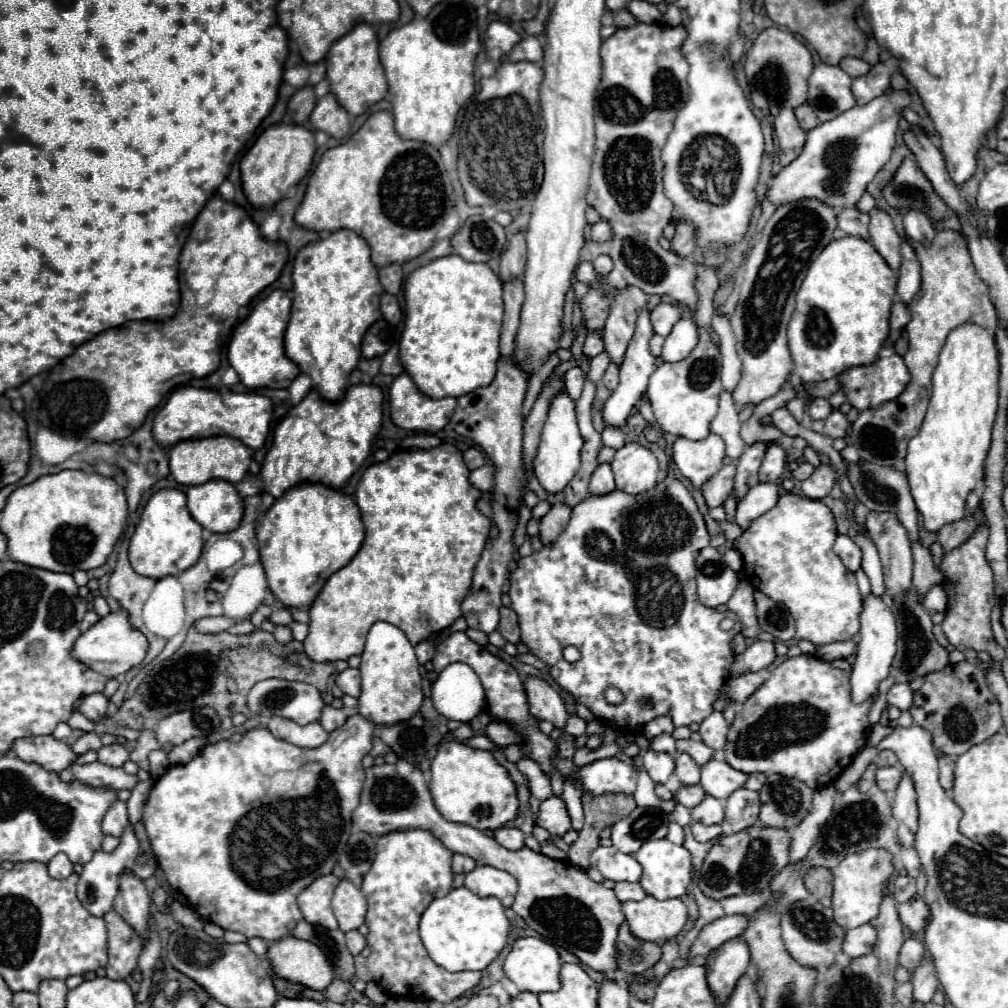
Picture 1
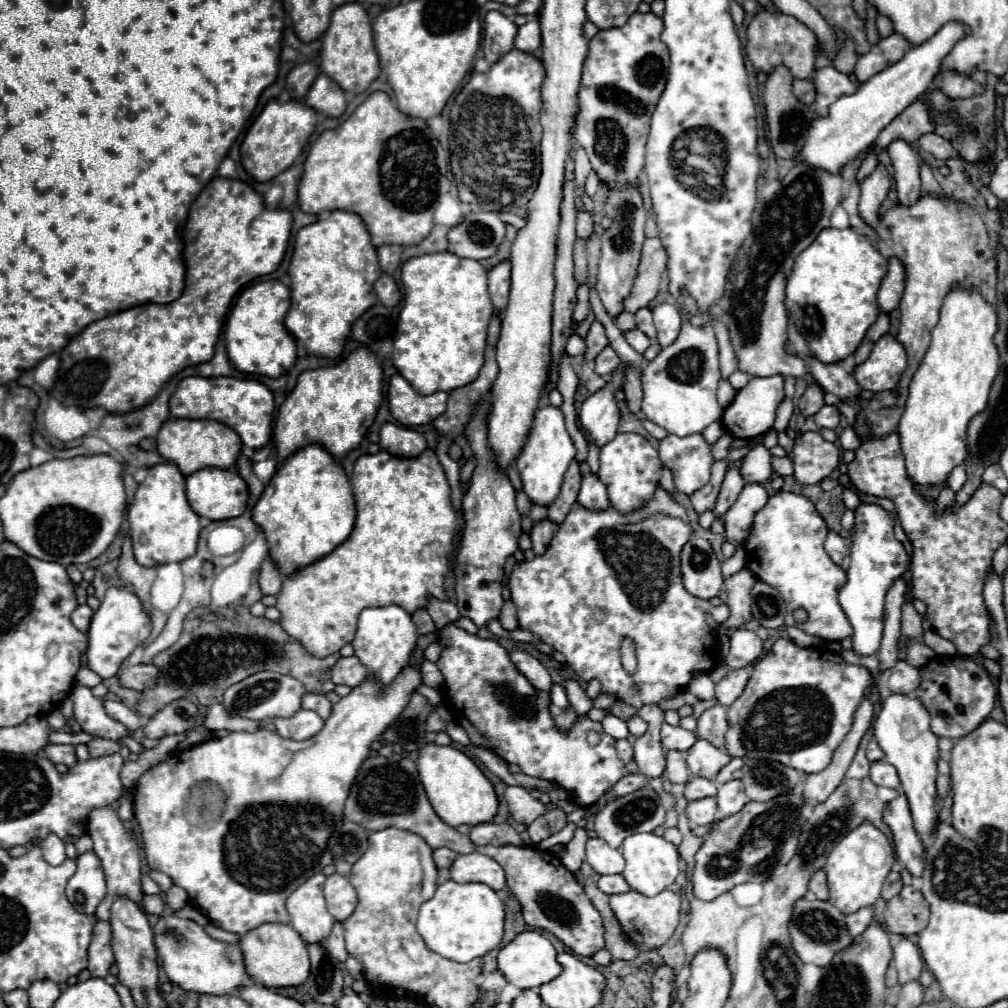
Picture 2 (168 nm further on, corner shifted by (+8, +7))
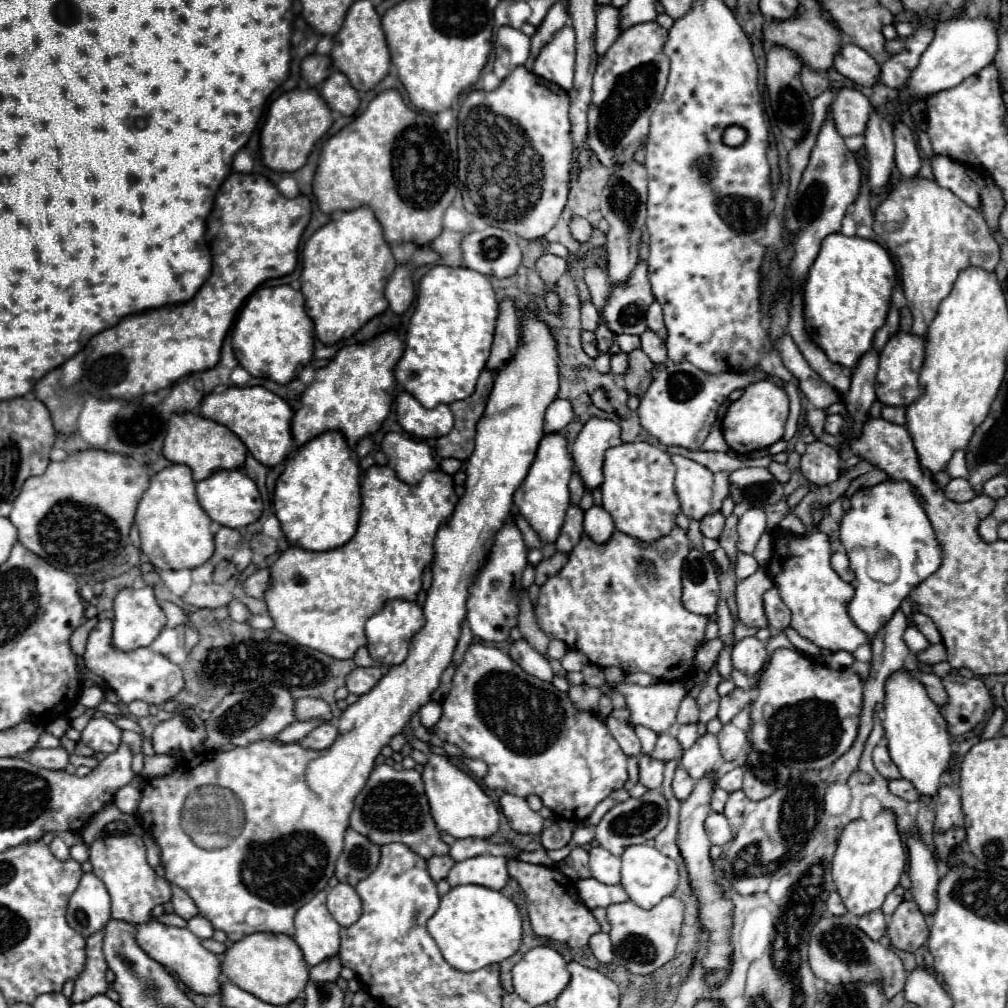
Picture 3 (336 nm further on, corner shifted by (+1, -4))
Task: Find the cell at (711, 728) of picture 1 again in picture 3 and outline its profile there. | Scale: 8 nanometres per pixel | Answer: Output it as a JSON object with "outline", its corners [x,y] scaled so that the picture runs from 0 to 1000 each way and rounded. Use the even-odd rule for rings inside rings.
{"outline":[[[727,717],[717,719],[717,723],[711,727],[713,733],[713,741],[715,741],[715,749],[719,755],[727,755],[731,751],[731,747],[739,741],[741,737],[741,727],[735,725],[733,721],[729,721]]]}

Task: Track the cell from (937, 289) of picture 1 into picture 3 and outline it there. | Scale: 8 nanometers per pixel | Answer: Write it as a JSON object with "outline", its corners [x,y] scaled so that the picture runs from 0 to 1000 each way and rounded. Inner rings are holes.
{"outline":[[[914,174],[904,178],[894,176],[884,186],[880,195],[868,207],[866,229],[880,241],[882,249],[892,259],[900,305],[906,311],[904,328],[908,332],[920,330],[934,297],[941,293],[953,267],[969,263],[985,271],[993,257],[991,243],[975,213],[957,203],[941,188]]]}

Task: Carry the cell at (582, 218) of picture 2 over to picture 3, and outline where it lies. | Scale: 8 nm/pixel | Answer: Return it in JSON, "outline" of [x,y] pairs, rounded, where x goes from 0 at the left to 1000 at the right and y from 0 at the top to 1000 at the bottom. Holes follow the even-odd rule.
{"outline":[[[568,215],[566,221],[564,221],[564,227],[566,227],[568,237],[572,237],[574,241],[582,239],[586,235],[586,229],[588,229],[586,221],[582,217],[578,217],[578,215]]]}

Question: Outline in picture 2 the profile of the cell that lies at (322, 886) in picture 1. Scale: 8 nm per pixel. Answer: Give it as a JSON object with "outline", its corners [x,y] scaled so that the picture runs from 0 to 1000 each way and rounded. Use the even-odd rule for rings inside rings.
{"outline":[[[312,867],[302,877],[298,877],[284,893],[284,903],[290,911],[292,923],[306,937],[323,933],[331,919],[331,909],[325,905],[319,887],[321,873],[321,867]]]}

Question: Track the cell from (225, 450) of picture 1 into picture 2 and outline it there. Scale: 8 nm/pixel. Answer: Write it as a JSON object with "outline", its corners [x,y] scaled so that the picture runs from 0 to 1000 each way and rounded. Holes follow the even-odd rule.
{"outline":[[[169,415],[161,421],[159,431],[157,431],[159,452],[165,458],[175,460],[183,472],[187,472],[198,464],[204,464],[204,462],[226,466],[234,460],[238,444],[240,444],[238,433],[230,425],[226,425],[224,421],[218,421],[214,417],[175,417],[175,415]]]}

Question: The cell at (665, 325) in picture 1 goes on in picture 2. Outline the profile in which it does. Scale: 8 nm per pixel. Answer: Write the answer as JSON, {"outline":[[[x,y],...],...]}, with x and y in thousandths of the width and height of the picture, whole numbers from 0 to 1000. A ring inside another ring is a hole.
{"outline":[[[635,306],[635,310],[631,310],[631,325],[637,327],[643,335],[651,335],[651,325],[647,319],[647,308],[645,306]]]}

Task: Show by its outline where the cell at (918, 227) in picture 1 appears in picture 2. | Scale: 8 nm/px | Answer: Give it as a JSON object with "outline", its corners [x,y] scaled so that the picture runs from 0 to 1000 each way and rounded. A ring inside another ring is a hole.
{"outline":[[[889,139],[881,145],[885,165],[889,169],[891,200],[897,204],[909,202],[913,196],[913,175],[911,175],[911,155],[901,141]]]}

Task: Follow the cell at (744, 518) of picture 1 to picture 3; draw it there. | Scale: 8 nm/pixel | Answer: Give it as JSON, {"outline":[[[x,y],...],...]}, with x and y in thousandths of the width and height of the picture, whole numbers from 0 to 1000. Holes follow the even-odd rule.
{"outline":[[[753,503],[741,505],[731,521],[731,529],[733,529],[731,545],[735,549],[747,549],[747,545],[759,525],[761,525],[761,517],[759,517],[757,505],[753,505]]]}

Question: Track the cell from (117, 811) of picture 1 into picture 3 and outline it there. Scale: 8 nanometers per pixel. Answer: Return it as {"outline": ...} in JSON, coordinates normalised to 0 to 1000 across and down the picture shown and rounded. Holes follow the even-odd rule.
{"outline":[[[132,826],[102,828],[92,834],[88,854],[92,868],[96,868],[110,888],[110,910],[126,916],[144,916],[150,912],[150,902],[170,892],[170,876],[148,860],[144,850],[144,838],[140,830]]]}

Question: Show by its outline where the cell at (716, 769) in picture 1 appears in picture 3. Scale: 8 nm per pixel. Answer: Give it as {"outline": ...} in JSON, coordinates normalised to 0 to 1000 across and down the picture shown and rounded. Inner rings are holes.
{"outline":[[[699,727],[695,729],[682,745],[678,745],[676,749],[676,761],[688,771],[688,773],[695,773],[697,769],[701,769],[703,765],[711,763],[711,759],[715,757],[715,745],[713,745],[713,737],[709,733],[709,729]]]}

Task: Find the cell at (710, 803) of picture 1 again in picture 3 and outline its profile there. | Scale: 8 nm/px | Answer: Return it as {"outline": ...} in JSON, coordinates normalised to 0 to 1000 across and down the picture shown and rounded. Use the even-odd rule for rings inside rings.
{"outline":[[[705,807],[699,814],[699,820],[701,820],[701,826],[703,826],[703,832],[707,838],[719,838],[727,832],[727,826],[725,826],[725,818],[721,814],[721,811],[717,807]]]}

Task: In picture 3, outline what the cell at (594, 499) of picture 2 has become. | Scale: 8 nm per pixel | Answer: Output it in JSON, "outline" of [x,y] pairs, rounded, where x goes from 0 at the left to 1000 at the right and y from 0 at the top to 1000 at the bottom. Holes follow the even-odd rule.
{"outline":[[[586,503],[580,507],[580,529],[588,539],[602,539],[606,531],[610,529],[610,521],[606,511],[598,503]]]}

